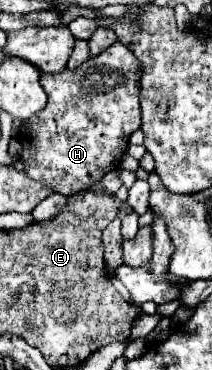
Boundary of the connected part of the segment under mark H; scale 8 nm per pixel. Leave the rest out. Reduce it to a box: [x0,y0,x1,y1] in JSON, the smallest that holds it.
[17,42,141,196]

